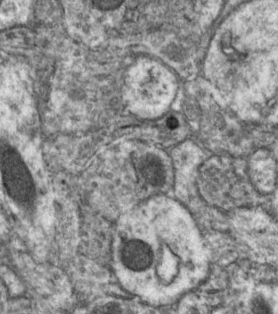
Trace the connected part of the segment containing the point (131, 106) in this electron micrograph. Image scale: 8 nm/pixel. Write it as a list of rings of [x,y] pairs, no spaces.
[[[138,55],[124,68],[123,108],[141,121],[156,120],[169,112],[179,87],[180,79],[162,61],[148,55]]]

